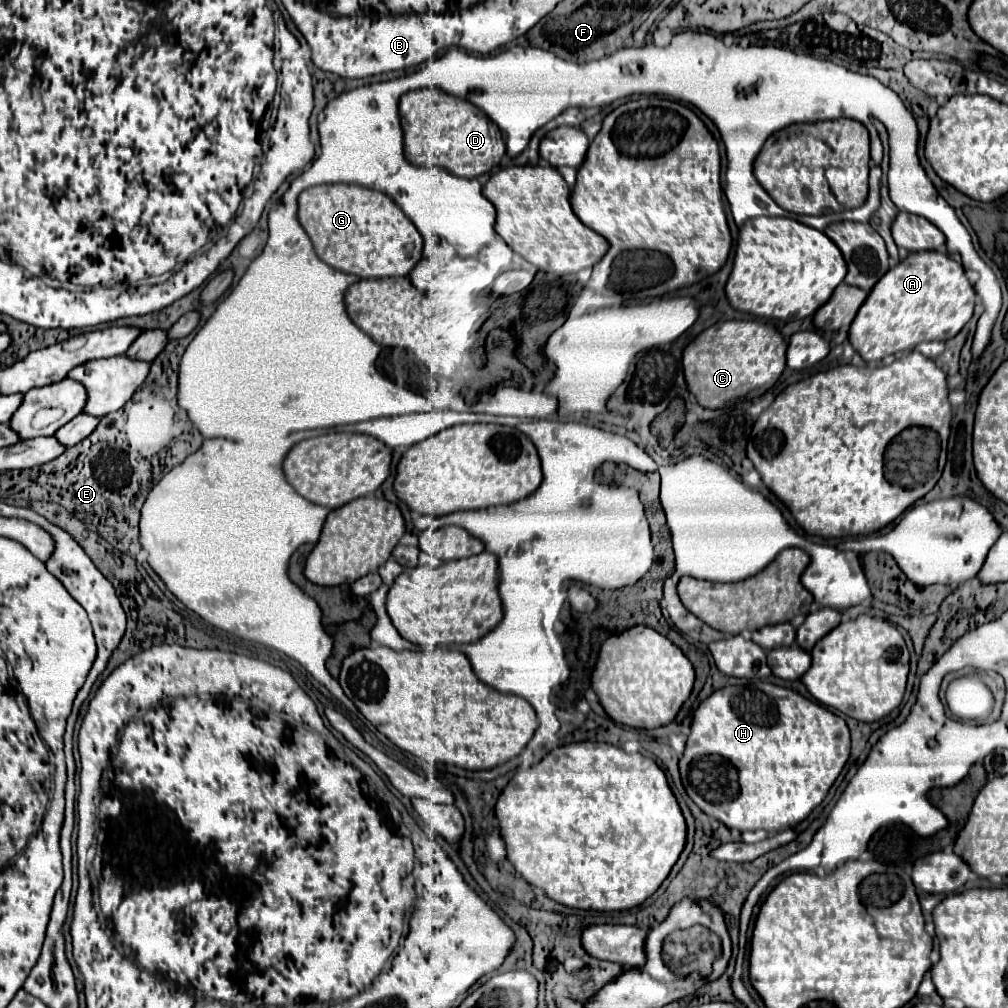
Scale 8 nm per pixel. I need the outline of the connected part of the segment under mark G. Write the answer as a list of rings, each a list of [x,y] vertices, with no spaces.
[[[321,184],[307,188],[299,196],[299,222],[309,234],[323,262],[327,262],[329,266],[341,272],[357,274],[361,278],[409,276],[413,266],[423,258],[423,236],[419,234],[419,230],[387,194],[375,192],[371,188],[353,186],[353,184]]]

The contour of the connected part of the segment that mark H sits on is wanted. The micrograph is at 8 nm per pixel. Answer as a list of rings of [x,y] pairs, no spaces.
[[[753,682],[753,684],[741,684],[741,686],[725,686],[717,692],[713,692],[707,700],[703,700],[699,704],[699,708],[693,714],[693,724],[691,724],[691,734],[687,740],[687,748],[685,754],[679,760],[679,770],[681,770],[681,780],[683,786],[687,790],[687,794],[693,798],[693,802],[707,814],[717,818],[719,822],[723,822],[727,828],[737,828],[741,832],[745,830],[767,830],[767,832],[779,832],[785,826],[795,826],[799,822],[803,822],[813,808],[817,808],[823,798],[827,796],[829,788],[833,786],[833,782],[837,780],[837,776],[841,774],[847,758],[849,758],[849,746],[851,746],[851,738],[849,738],[849,728],[845,724],[843,718],[839,718],[837,714],[833,714],[831,710],[827,710],[825,706],[803,698],[801,694],[783,688],[783,686],[775,686],[769,682]]]

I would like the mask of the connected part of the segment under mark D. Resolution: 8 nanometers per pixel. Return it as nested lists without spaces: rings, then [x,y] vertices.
[[[439,88],[407,92],[399,100],[401,128],[405,134],[405,156],[411,164],[441,166],[461,178],[477,178],[499,166],[505,142],[497,124],[471,102],[451,96]]]

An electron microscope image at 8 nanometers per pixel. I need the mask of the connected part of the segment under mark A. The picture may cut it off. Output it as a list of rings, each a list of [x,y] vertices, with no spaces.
[[[911,252],[905,260],[901,260],[895,268],[891,268],[871,290],[871,294],[865,300],[865,306],[861,306],[859,316],[855,316],[855,322],[849,330],[849,342],[865,362],[871,360],[883,360],[885,356],[891,356],[899,350],[911,350],[917,344],[925,340],[949,340],[953,338],[973,316],[975,306],[975,290],[969,284],[963,266],[941,252]]]

